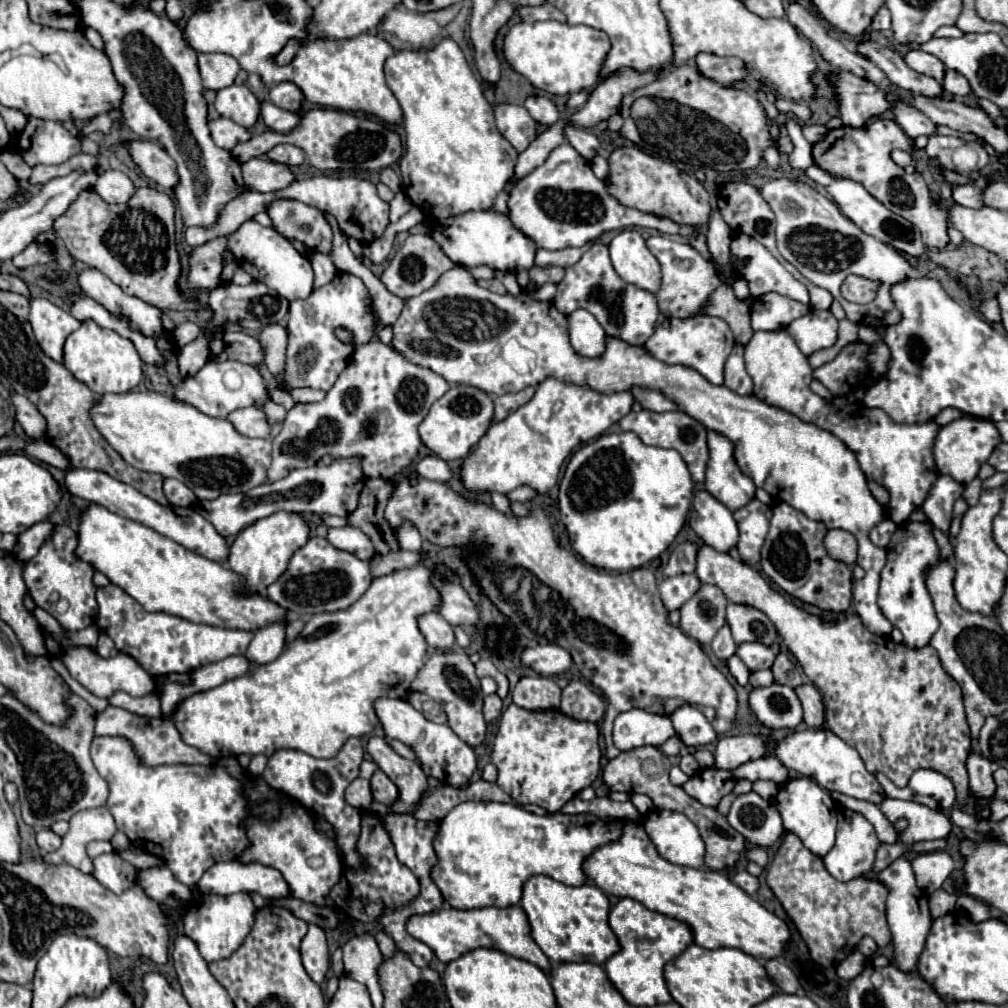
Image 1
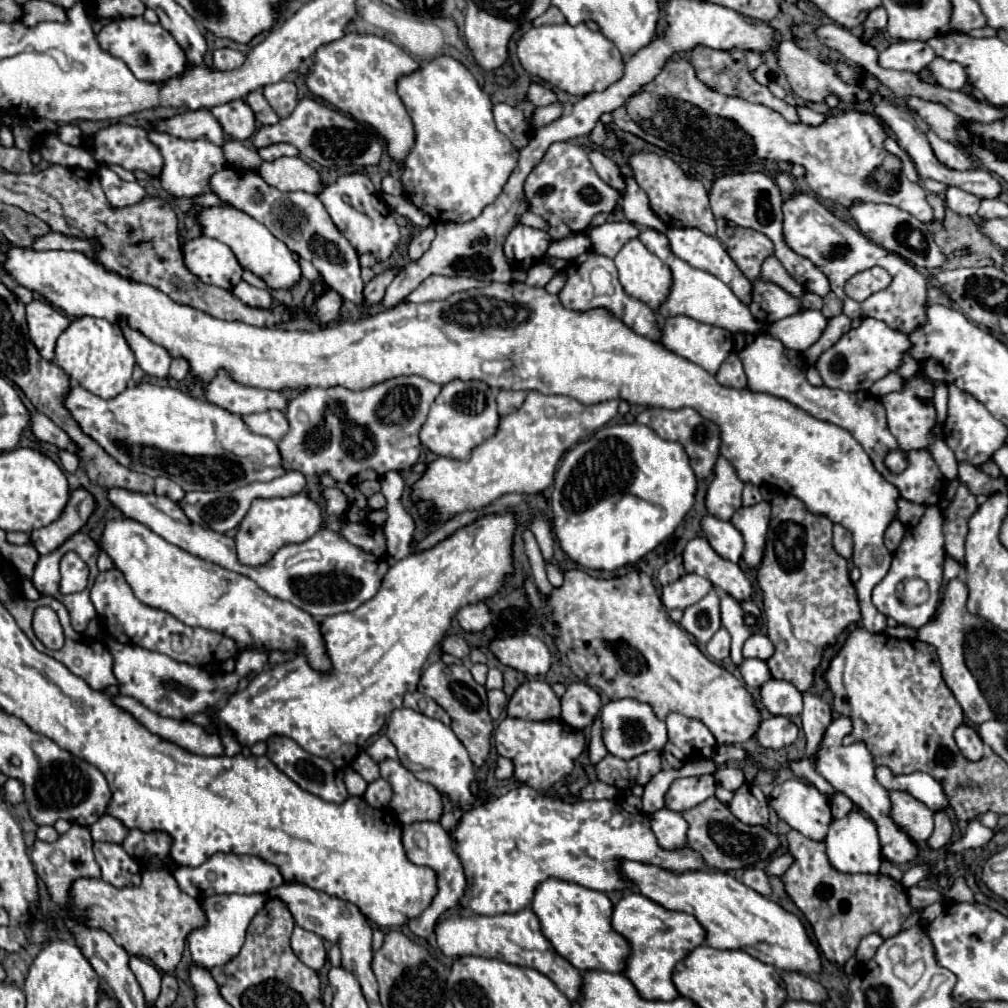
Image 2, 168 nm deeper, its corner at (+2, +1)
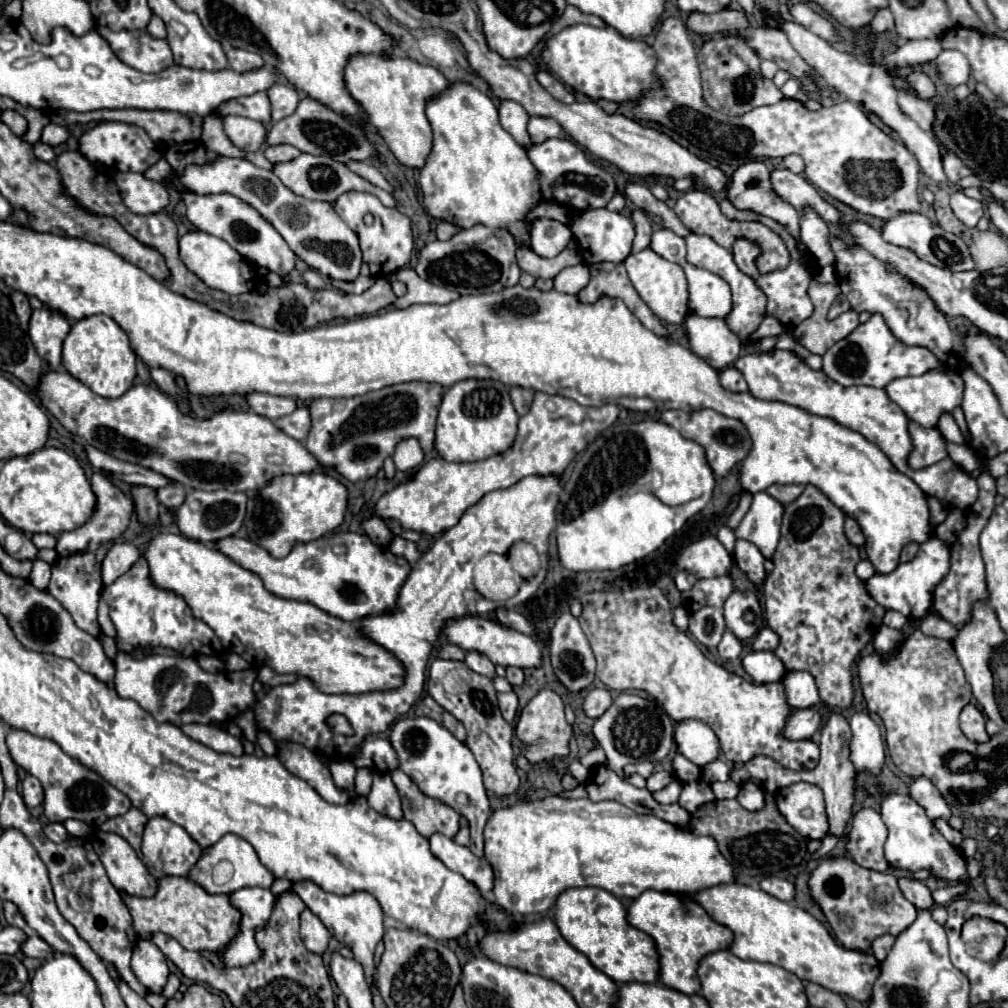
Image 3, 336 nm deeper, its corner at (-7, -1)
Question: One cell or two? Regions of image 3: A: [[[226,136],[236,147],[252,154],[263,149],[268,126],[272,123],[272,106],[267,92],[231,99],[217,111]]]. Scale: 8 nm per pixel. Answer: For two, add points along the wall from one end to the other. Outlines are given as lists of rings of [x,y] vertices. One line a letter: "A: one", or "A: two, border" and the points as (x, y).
A: two, border (221, 117), (225, 114), (242, 114), (259, 120), (267, 127)

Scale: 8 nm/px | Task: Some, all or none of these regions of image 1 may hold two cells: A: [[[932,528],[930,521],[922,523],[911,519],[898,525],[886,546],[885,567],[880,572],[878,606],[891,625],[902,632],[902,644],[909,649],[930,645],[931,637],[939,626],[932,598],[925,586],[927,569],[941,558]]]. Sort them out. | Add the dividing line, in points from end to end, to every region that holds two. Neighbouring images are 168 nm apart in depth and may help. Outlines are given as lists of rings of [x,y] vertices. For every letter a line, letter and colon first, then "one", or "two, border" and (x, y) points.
A: one

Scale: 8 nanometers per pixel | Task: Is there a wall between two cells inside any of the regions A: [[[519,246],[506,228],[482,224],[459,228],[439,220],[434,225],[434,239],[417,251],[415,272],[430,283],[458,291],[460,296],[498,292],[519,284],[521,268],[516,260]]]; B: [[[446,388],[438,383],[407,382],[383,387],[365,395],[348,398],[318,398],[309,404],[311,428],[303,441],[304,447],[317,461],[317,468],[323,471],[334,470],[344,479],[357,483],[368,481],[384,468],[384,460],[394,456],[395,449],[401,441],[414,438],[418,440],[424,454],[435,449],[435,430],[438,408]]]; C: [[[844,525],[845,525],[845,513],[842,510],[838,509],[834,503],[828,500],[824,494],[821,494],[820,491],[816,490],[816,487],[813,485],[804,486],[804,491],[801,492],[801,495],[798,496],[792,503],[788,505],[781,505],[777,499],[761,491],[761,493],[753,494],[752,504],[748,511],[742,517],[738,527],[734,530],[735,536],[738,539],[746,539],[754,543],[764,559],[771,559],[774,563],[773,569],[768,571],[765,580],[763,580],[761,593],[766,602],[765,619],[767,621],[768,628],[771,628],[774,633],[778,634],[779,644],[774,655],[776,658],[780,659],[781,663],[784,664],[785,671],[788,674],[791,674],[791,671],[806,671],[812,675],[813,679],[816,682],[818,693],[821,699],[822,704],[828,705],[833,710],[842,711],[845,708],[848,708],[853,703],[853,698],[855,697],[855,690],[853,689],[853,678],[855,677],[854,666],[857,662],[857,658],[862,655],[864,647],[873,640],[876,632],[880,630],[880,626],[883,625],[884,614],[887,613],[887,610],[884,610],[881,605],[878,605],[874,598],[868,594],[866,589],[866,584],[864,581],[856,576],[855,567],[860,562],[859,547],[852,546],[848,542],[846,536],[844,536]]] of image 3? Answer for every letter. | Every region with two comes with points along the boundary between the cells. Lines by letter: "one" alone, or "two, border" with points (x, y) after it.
A: two, border (459, 228), (446, 240), (434, 239)
B: one
C: two, border (783, 506), (778, 542), (771, 556), (772, 559)

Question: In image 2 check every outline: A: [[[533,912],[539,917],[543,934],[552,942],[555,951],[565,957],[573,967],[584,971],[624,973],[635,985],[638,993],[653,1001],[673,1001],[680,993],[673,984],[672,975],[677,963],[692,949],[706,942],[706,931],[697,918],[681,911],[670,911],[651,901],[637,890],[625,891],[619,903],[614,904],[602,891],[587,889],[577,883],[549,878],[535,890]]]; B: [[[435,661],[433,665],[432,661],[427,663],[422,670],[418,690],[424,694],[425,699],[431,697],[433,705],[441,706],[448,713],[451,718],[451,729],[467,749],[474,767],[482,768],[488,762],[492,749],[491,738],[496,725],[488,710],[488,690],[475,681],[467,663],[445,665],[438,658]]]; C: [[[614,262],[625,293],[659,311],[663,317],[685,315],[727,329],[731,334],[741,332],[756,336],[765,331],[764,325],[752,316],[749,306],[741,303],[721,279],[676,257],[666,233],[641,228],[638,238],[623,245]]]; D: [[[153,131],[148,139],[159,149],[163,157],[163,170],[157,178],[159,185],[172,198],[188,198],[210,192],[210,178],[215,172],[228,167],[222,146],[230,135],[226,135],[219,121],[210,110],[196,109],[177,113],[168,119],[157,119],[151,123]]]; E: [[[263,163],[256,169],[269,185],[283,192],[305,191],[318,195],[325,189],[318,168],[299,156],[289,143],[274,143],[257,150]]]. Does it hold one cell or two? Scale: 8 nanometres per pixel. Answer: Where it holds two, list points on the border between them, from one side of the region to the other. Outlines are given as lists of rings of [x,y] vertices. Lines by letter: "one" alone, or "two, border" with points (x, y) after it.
A: two, border (614, 906), (611, 913), (611, 925), (630, 945), (630, 953), (626, 958), (624, 972)
B: one
C: two, border (637, 238), (656, 254), (671, 272), (670, 290), (658, 310)
D: two, border (153, 131), (166, 132), (185, 139), (204, 138), (221, 147)
E: two, border (298, 156), (286, 155), (279, 156), (273, 160), (263, 161)

